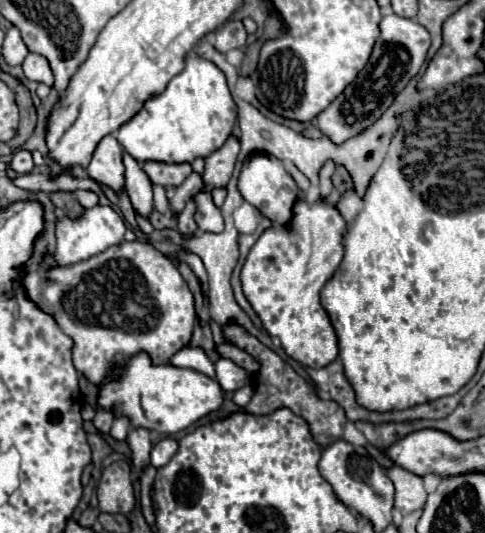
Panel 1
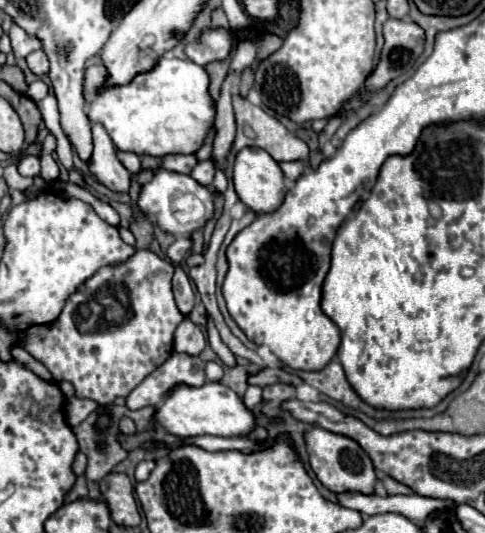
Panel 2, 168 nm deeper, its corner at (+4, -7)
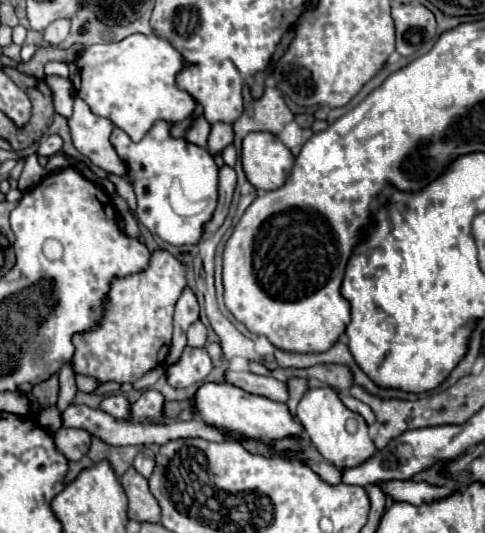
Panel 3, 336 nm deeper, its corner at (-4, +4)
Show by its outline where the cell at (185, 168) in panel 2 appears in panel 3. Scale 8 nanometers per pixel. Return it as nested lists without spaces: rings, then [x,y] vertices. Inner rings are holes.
[[[197,116],[193,122],[191,122],[191,128],[187,130],[185,138],[201,148],[207,148],[207,138],[209,138],[209,132],[211,132],[211,124],[205,120],[205,116]]]

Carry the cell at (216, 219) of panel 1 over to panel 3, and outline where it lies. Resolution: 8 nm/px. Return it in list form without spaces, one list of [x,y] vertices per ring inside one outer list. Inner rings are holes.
[[[165,120],[155,122],[141,142],[133,142],[121,128],[113,128],[109,140],[127,164],[127,178],[137,196],[139,222],[173,246],[199,244],[203,226],[217,206],[217,164],[213,156],[185,138],[173,138],[171,124]]]

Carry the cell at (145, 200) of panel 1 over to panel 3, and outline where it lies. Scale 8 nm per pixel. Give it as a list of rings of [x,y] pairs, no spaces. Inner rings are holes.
[[[75,96],[73,114],[67,120],[75,148],[87,156],[95,166],[111,174],[125,174],[125,164],[121,164],[115,148],[109,144],[109,132],[113,122],[101,116],[95,116],[89,106]]]

